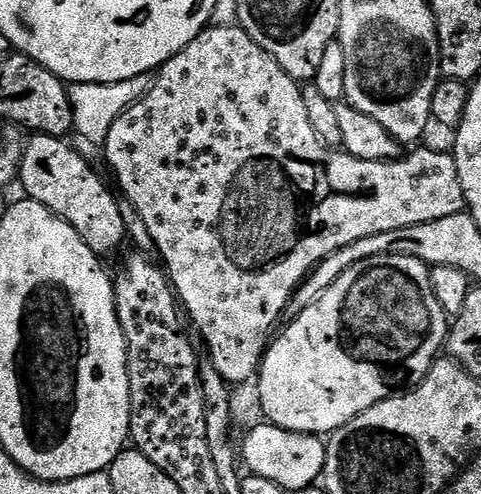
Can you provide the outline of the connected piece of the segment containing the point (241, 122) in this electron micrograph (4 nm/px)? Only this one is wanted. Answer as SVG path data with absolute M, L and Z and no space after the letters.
M238 25L208 26L186 49L159 68L146 95L137 100L129 110L121 112L113 121L107 139L101 144L101 150L115 174L116 181L119 182L118 190L121 195L123 190L122 198L129 205L133 205L141 221L145 221L145 229L149 229L149 237L153 237L155 251L171 280L172 288L190 326L194 330L196 327L200 337L207 342L207 351L211 354L208 355L209 362L217 369L217 373L221 373L221 377L225 377L225 381L232 385L247 383L250 379L252 382L258 376L259 364L262 363L269 346L269 336L276 330L275 322L281 317L284 318L295 291L322 259L337 253L337 249L353 245L353 241L413 225L425 225L431 219L458 215L465 207L463 186L457 177L454 154L447 152L446 155L443 151L415 151L408 159L400 157L394 161L374 163L361 161L342 149L326 147L317 137L313 125L309 125L303 87L294 79L290 79L281 69L281 65L277 65L277 61L273 61L273 57L269 57L269 53L265 53L265 49L261 49L257 41L253 41L253 37L249 37L249 33L245 33Z

